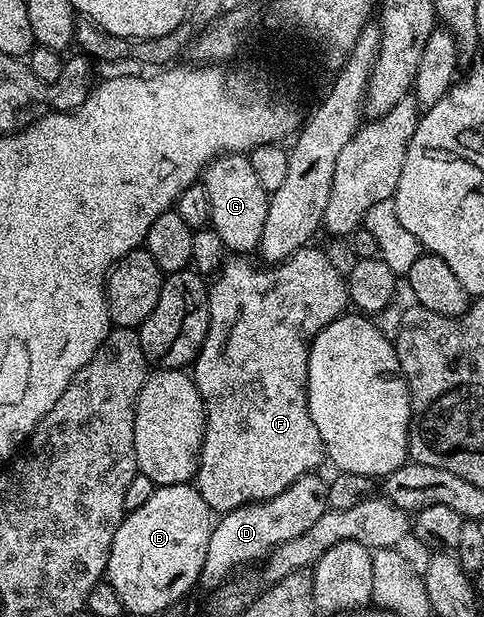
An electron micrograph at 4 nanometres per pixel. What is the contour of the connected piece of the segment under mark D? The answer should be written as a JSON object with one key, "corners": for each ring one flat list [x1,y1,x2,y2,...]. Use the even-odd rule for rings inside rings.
{"corners":[[319,473,297,477,277,497,269,497,261,503,246,503,237,509,226,512,223,519,214,524,209,537,209,549,205,553,205,565,199,574,199,583,208,589,222,584,234,567,242,563,251,563,280,547,293,537,301,537,309,525,314,525,317,517,329,510,328,480,323,480]]}

